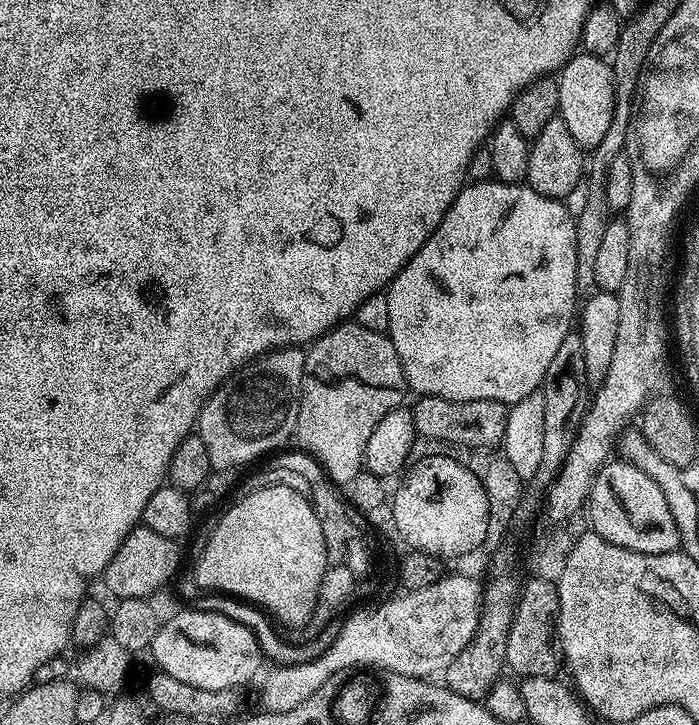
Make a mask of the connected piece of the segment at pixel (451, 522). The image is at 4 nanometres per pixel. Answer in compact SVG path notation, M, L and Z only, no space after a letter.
M427 456L415 461L400 482L400 489L391 493L392 509L400 540L408 543L409 549L444 561L452 552L468 552L480 544L480 536L484 536L484 492L460 464L452 464L449 456Z

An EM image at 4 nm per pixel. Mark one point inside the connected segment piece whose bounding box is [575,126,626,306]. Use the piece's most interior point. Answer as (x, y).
(590, 226)

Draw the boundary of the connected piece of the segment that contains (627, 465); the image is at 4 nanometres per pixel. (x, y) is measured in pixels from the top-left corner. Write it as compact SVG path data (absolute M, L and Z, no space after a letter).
M613 458L600 467L600 473L594 478L592 489L588 495L586 513L591 531L597 532L606 542L614 546L622 546L626 550L634 550L642 554L666 554L675 552L681 547L680 531L674 522L674 514L666 502L666 494L658 488L658 482L650 478L650 474L642 474L638 466L634 466L627 459Z

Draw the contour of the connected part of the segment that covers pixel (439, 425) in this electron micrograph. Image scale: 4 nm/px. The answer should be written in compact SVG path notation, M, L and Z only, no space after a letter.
M422 396L415 401L416 405L411 405L410 411L412 421L416 427L417 437L426 440L436 440L439 444L450 444L457 449L465 448L491 448L499 449L504 442L506 434L506 418L508 417L509 405L493 400L475 400L474 402L454 402L446 398L437 396Z

